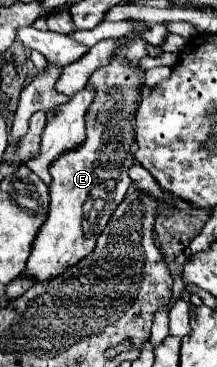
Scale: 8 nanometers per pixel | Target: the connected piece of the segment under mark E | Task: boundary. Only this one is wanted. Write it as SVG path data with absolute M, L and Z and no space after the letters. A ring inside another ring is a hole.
M133 32L131 42L115 52L109 66L93 72L87 84L93 86L97 92L93 104L85 114L85 144L81 144L77 152L61 156L61 160L55 160L49 168L49 174L53 178L49 186L49 214L33 240L31 256L23 272L23 276L33 278L35 282L45 284L89 256L99 234L103 232L115 208L121 204L131 186L131 178L127 172L133 164L133 116L141 98L139 84L143 76L143 72L135 66L143 56L147 56L147 42L137 38L137 34L139 32Z

